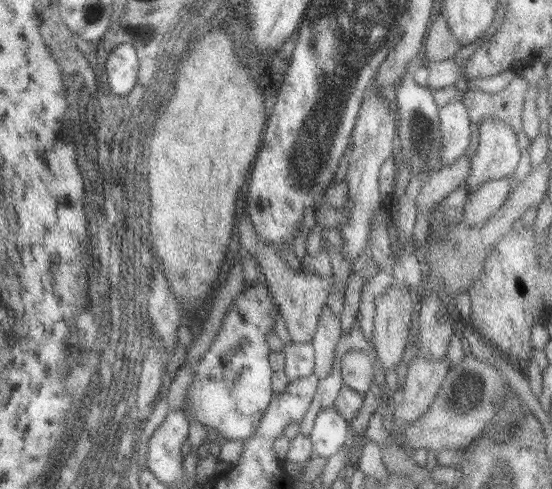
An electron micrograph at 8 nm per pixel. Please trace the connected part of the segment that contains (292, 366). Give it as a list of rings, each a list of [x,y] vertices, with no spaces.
[[[310,342],[283,345],[283,373],[288,382],[313,373],[313,349]]]

